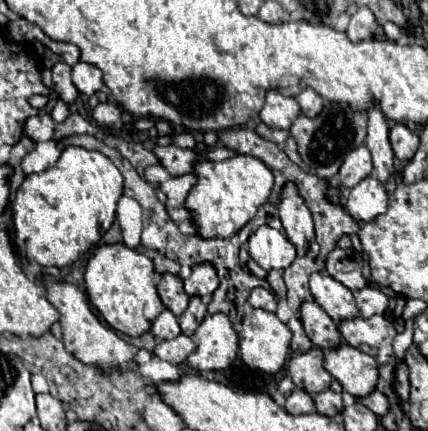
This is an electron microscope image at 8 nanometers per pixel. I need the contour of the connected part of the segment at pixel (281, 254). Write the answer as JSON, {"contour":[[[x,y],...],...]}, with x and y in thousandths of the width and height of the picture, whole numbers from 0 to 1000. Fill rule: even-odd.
{"contour":[[[607,524],[579,552],[579,585],[617,626],[664,626],[692,603],[687,566],[631,524]]]}

